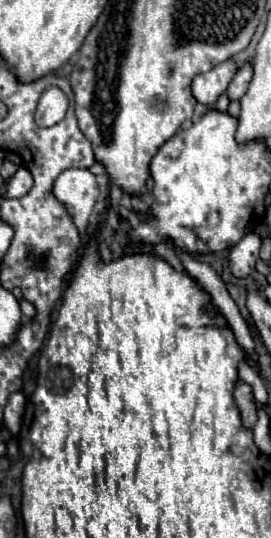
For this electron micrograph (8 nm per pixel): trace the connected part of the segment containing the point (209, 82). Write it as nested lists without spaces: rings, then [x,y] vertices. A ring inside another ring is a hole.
[[[223,61],[207,73],[199,73],[193,77],[193,95],[203,105],[215,105],[217,97],[227,91],[229,81],[233,79],[237,67],[233,61]]]

